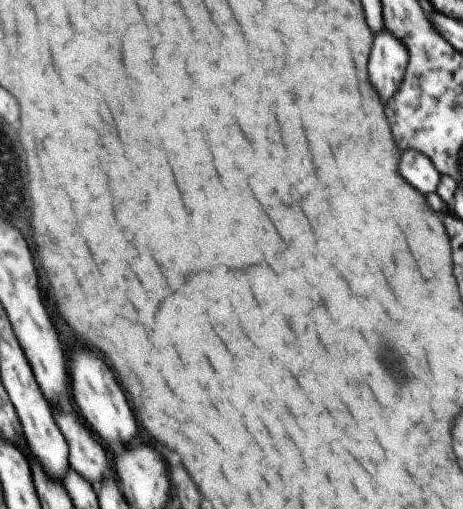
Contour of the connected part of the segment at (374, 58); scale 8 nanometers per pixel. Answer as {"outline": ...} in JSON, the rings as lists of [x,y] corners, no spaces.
{"outline":[[[383,29],[375,35],[377,39],[373,39],[373,55],[369,55],[369,79],[373,79],[373,87],[381,91],[381,101],[389,101],[402,82],[408,53],[405,46],[387,30]]]}

